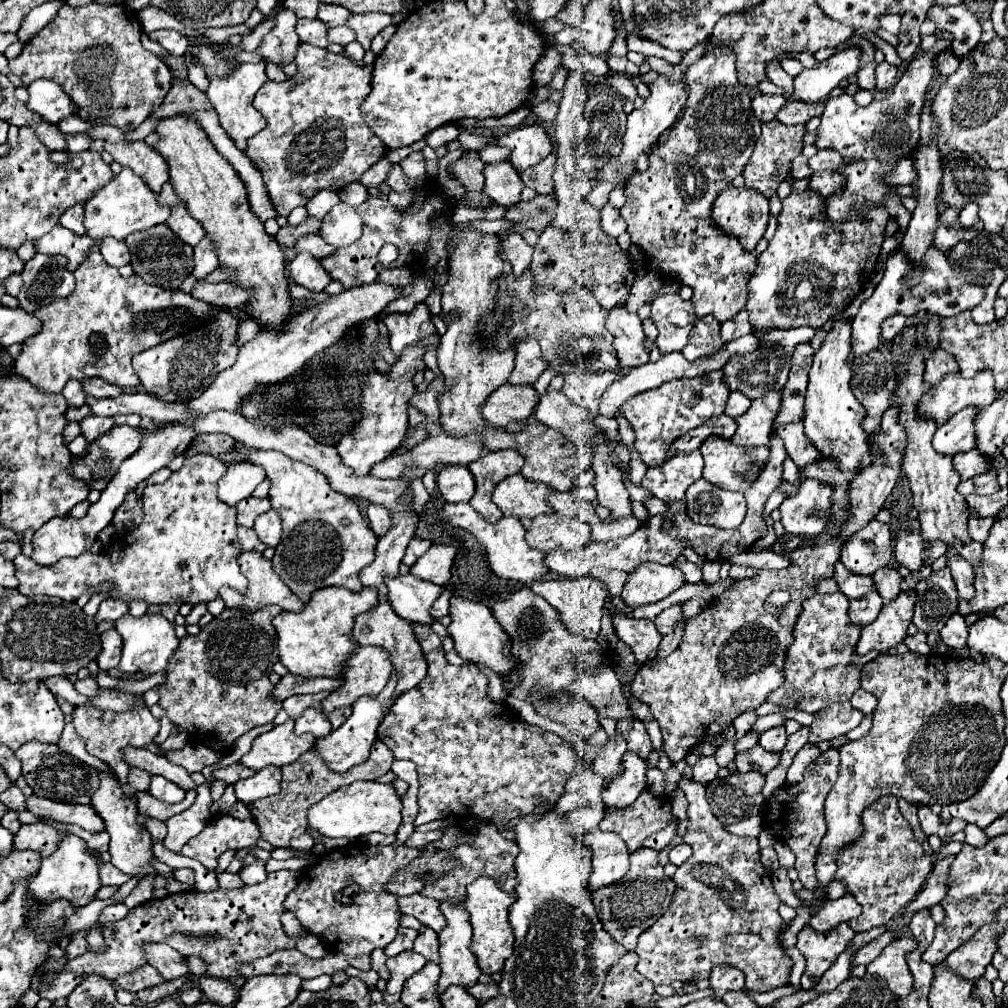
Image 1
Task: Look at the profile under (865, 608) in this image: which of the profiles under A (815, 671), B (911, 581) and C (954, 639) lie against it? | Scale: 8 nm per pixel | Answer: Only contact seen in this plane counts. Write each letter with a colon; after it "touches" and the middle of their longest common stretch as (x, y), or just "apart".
A: touches (849, 617)
B: apart
C: apart

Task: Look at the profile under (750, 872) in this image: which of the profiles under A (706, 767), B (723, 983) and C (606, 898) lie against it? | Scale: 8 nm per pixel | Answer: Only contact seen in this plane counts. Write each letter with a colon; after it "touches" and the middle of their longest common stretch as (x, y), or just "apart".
A: touches (699, 781)
B: touches (732, 967)
C: touches (660, 916)

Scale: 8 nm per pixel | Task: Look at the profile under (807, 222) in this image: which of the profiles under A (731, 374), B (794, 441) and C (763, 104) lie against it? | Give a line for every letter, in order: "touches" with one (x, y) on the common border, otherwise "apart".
A: touches (789, 327)
B: apart
C: apart

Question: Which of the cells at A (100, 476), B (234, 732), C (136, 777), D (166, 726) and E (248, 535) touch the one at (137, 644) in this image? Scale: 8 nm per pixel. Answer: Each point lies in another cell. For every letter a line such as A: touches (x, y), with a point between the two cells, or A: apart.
A: apart
B: touches (171, 654)
C: apart
D: apart
E: apart

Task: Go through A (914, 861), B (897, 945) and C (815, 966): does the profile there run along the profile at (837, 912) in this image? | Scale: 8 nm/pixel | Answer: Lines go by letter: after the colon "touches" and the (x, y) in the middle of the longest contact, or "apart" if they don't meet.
A: touches (858, 903)
B: apart
C: touches (829, 929)

